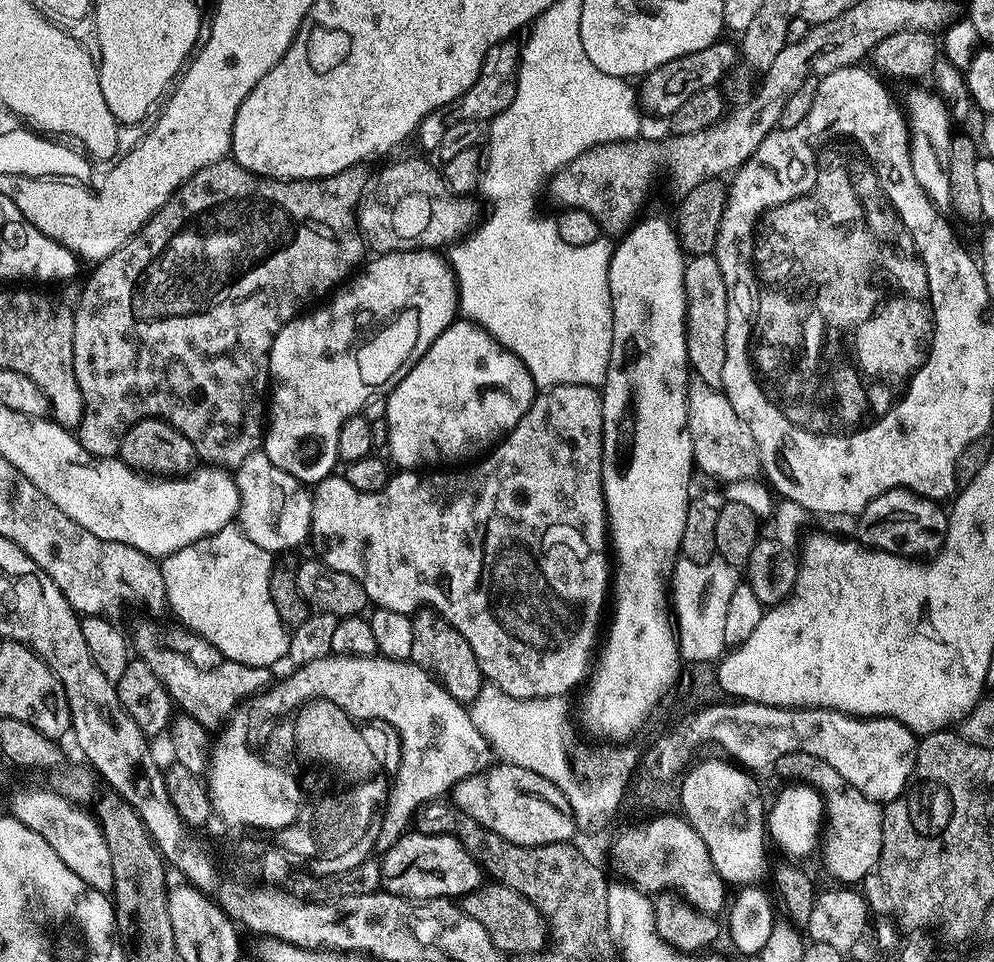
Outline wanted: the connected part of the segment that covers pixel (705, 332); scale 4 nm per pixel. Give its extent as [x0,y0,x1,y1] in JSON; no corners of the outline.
[685,255,728,389]

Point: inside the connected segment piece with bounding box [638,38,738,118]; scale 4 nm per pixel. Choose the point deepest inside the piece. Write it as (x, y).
(660, 93)

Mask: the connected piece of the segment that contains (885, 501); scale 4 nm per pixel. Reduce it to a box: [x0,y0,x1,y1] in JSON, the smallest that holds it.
[855,488,948,558]

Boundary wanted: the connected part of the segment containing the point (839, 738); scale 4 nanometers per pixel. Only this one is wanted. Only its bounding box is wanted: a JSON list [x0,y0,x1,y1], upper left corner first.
[792,708,917,804]

